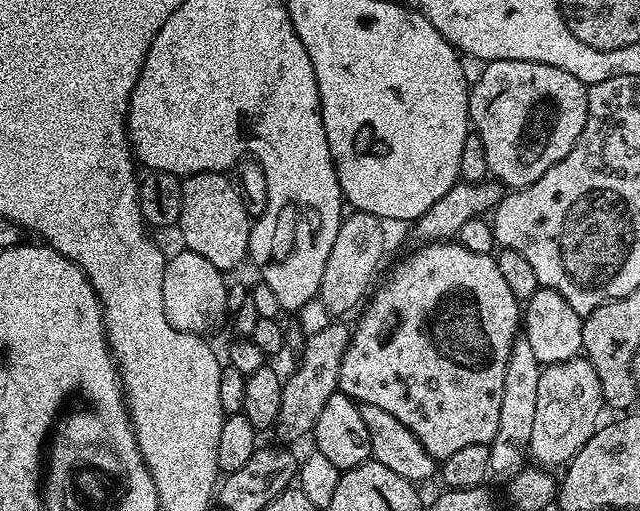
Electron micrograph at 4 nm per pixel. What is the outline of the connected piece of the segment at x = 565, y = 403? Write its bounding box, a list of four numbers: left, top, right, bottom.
[529,358,602,470]

